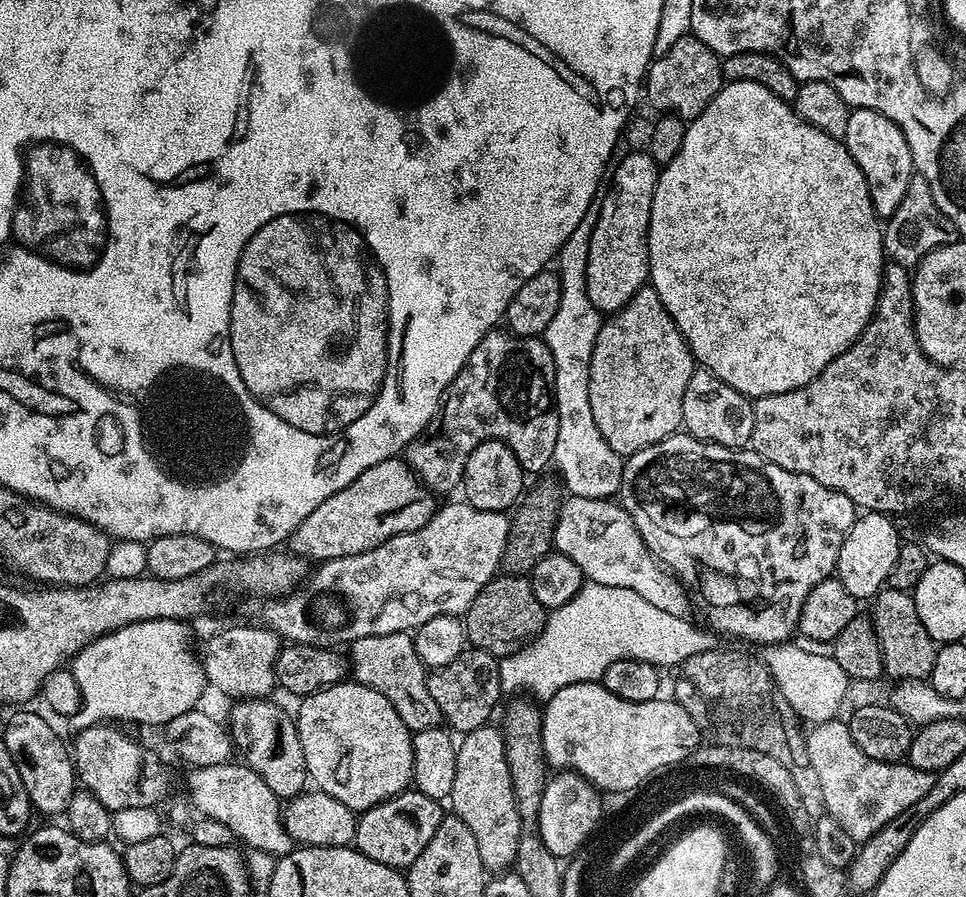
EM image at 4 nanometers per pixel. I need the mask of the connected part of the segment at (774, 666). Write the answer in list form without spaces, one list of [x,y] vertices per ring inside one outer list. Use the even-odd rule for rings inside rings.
[[[785,642],[770,644],[763,649],[762,660],[772,676],[775,691],[785,696],[785,701],[794,702],[794,709],[801,721],[809,720],[809,725],[821,724],[824,720],[831,720],[837,715],[840,703],[848,692],[850,681],[846,670],[838,666],[838,662],[830,654],[824,656],[820,652],[811,652],[803,643]]]

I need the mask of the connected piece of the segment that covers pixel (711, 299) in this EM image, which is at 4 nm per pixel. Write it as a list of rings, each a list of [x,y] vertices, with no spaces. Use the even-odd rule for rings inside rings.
[[[745,80],[727,81],[705,109],[687,121],[682,150],[674,154],[669,164],[661,167],[658,186],[654,190],[654,206],[650,206],[648,279],[658,298],[662,298],[662,306],[666,306],[670,318],[674,318],[699,367],[710,370],[722,378],[726,386],[734,386],[734,390],[749,398],[782,394],[806,386],[806,382],[818,378],[818,374],[822,374],[838,354],[845,352],[858,339],[876,315],[885,267],[882,220],[870,200],[866,174],[862,174],[858,162],[850,158],[843,139],[810,126],[810,122],[796,115],[795,107],[789,101],[778,98],[766,90],[766,86],[758,86],[758,82]]]

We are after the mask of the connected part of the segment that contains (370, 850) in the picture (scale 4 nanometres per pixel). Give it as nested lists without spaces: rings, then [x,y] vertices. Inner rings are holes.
[[[415,790],[400,792],[394,798],[359,813],[354,847],[366,854],[366,858],[374,858],[374,862],[406,870],[416,861],[418,854],[426,850],[430,838],[434,838],[444,820],[446,812],[440,808],[443,808],[441,801],[426,798],[426,794]]]

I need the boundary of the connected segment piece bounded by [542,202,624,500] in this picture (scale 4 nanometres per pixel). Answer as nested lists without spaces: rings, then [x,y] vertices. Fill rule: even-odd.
[[[593,202],[590,210],[586,210],[586,218],[578,222],[578,230],[574,230],[574,234],[570,234],[570,238],[566,238],[566,242],[560,247],[558,275],[562,282],[562,302],[558,302],[558,311],[554,313],[554,318],[550,318],[550,326],[546,326],[542,339],[554,358],[554,394],[558,414],[558,442],[554,442],[552,455],[554,468],[560,471],[560,476],[568,487],[568,496],[607,500],[620,491],[624,460],[617,452],[610,450],[610,442],[606,442],[606,438],[602,438],[602,430],[594,426],[594,413],[590,410],[590,372],[586,372],[586,360],[592,357],[590,350],[594,348],[590,348],[590,344],[594,344],[598,338],[598,334],[594,332],[600,332],[602,318],[594,318],[594,310],[590,310],[589,302],[586,302],[585,294],[582,294],[582,282],[586,282],[586,262],[590,254],[590,234],[599,217],[599,203]]]

